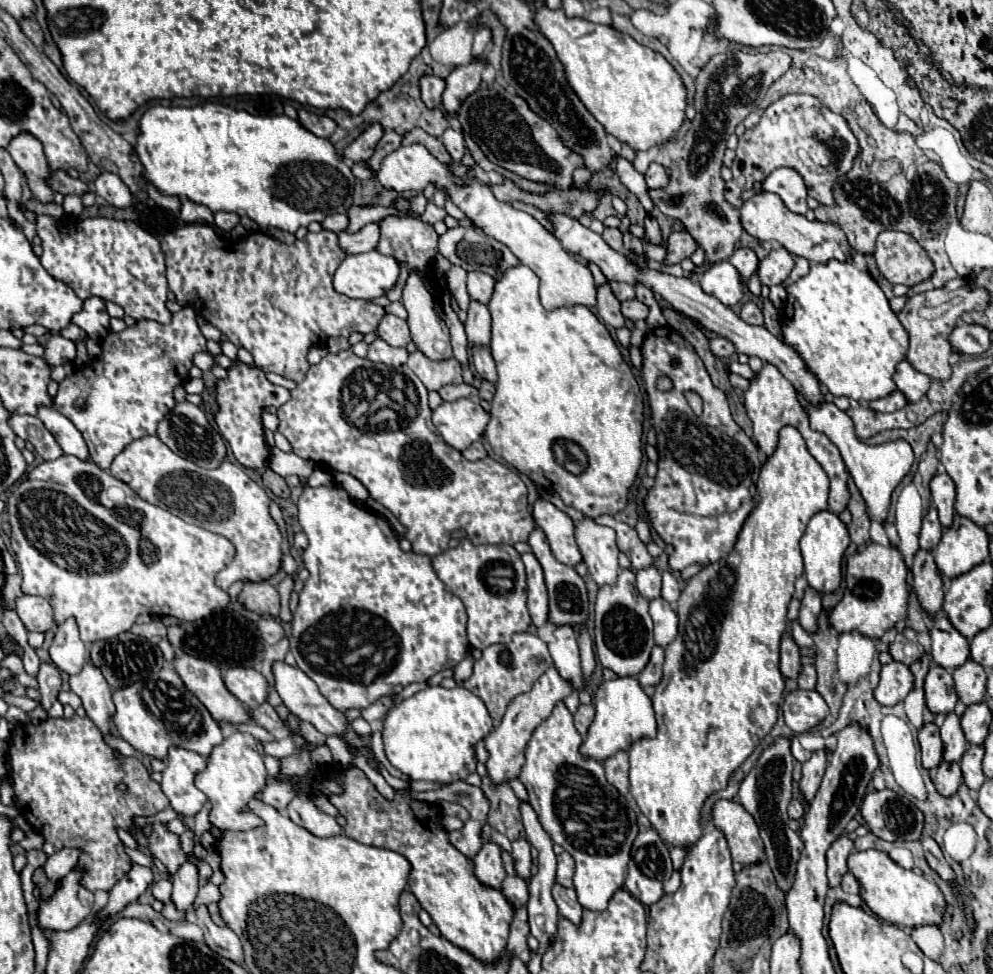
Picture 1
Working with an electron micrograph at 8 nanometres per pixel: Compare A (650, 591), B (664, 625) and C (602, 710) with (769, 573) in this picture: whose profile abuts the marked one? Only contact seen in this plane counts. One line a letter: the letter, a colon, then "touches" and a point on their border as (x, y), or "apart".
A: apart
B: touches (677, 627)
C: touches (656, 726)

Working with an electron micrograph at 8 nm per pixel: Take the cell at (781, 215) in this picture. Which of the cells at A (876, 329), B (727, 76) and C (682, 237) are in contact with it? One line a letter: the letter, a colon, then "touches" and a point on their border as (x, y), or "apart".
A: touches (828, 260)
B: touches (739, 220)
C: apart

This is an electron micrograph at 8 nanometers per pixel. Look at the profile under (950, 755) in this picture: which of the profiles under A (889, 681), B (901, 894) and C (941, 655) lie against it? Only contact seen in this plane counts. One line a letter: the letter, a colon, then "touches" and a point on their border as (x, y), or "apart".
A: apart
B: apart
C: apart

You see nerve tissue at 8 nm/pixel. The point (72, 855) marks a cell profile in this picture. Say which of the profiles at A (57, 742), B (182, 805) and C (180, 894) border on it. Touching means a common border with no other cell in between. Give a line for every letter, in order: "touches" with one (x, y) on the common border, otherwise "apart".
A: touches (70, 847)
B: apart
C: apart

